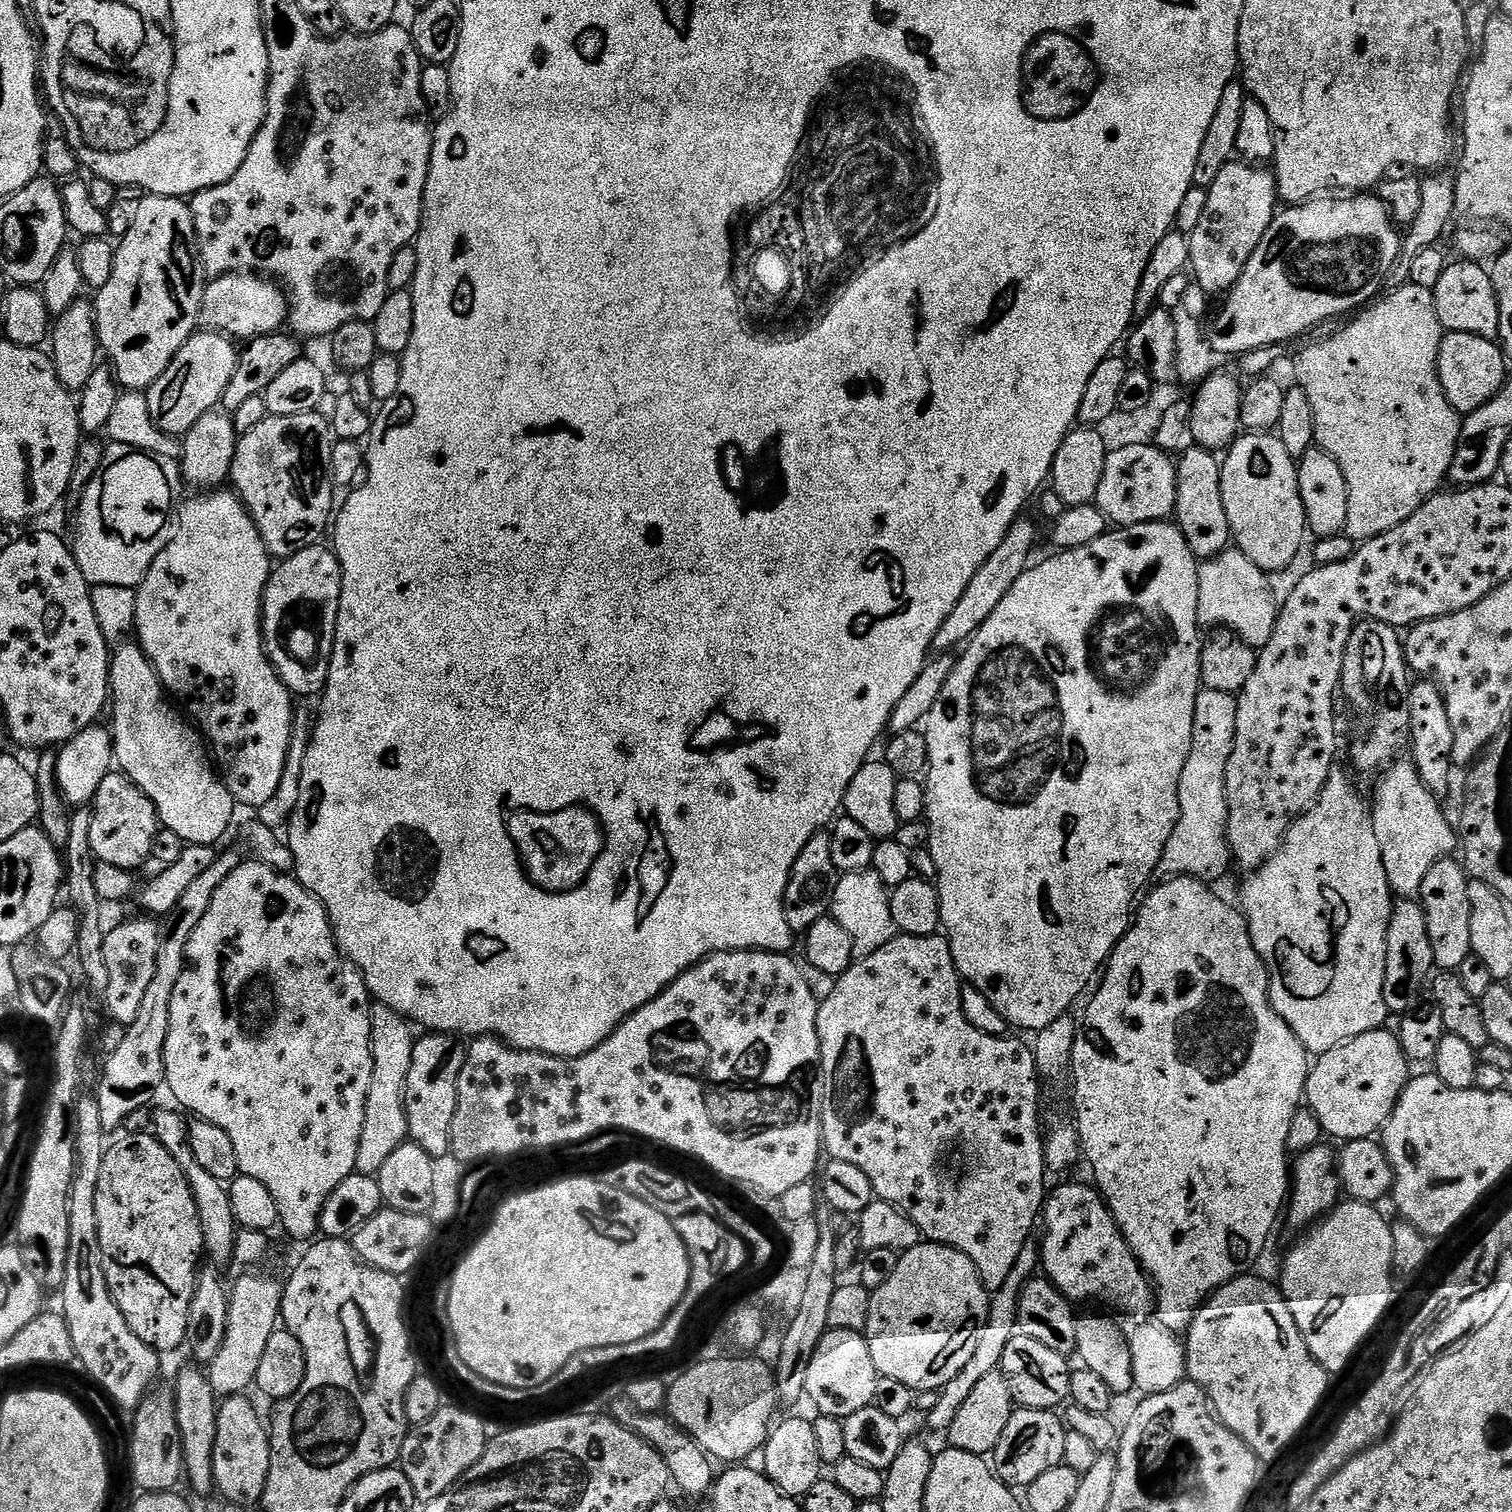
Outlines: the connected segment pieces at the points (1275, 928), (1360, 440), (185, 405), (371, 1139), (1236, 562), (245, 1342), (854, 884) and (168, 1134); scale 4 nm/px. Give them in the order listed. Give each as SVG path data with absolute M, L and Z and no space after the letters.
M1333 770L1328 775L1326 786L1316 799L1315 806L1292 823L1291 830L1284 835L1284 841L1280 843L1280 849L1245 880L1248 881L1240 892L1238 904L1244 913L1244 919L1248 922L1254 950L1258 950L1258 954L1268 967L1268 997L1274 1011L1282 1018L1282 1022L1286 1022L1286 1026L1290 1026L1290 1030L1294 1030L1298 1042L1302 1042L1304 1049L1310 1054L1329 1052L1334 1050L1334 1046L1350 1038L1358 1038L1358 1034L1384 1028L1387 1020L1390 1019L1384 997L1384 979L1386 978L1386 930L1390 926L1394 893L1387 882L1386 867L1383 866L1381 847L1378 846L1377 835L1374 834L1369 801L1367 799L1364 801L1360 797L1359 790L1352 785L1352 780L1346 773Z
M1407 282L1399 287L1393 287L1390 294L1381 295L1371 306L1365 307L1355 318L1349 319L1341 332L1320 340L1317 344L1308 344L1296 356L1296 380L1295 383L1310 398L1310 406L1314 409L1314 434L1316 435L1315 447L1326 450L1338 466L1342 466L1342 478L1346 478L1346 490L1350 498L1350 510L1346 510L1346 532L1353 541L1363 542L1372 540L1378 534L1386 530L1394 530L1410 514L1414 514L1423 504L1437 492L1448 480L1448 471L1454 462L1454 454L1458 446L1458 434L1460 433L1461 413L1450 406L1446 394L1442 390L1442 382L1438 378L1438 354L1444 341L1445 329L1440 324L1436 298L1433 289L1423 288L1417 284Z
M197 330L182 345L166 370L147 389L150 416L159 431L183 438L198 418L213 411L223 401L226 386L234 378L238 348L229 337L219 332Z
M372 1004L370 1030L372 1031L372 1061L374 1070L366 1098L366 1118L362 1122L362 1138L358 1142L356 1172L362 1176L376 1176L386 1158L409 1139L408 1119L404 1109L404 1092L408 1088L408 1075L412 1061L413 1025L399 1016L390 1006Z
M1227 548L1219 555L1203 561L1199 565L1198 580L1198 608L1201 625L1206 628L1208 626L1222 626L1218 628L1228 629L1245 645L1252 648L1264 647L1269 641L1270 634L1273 633L1280 605L1278 596L1276 600L1269 580L1271 580L1269 575L1254 565L1254 562L1251 562L1250 558L1246 558L1237 548Z
M240 1276L228 1293L226 1336L214 1357L206 1366L206 1375L217 1398L247 1393L256 1382L258 1366L270 1338L278 1331L280 1303L284 1297L283 1283L272 1276Z
M871 867L857 872L845 872L839 877L830 915L838 922L838 926L846 929L846 934L850 934L856 960L864 960L874 954L874 950L882 950L882 946L886 946L886 942L890 942L898 934L896 923L890 914L890 890Z
M157 1111L150 1128L158 1138L158 1142L162 1142L162 1146L166 1146L166 1150L170 1150L174 1162L178 1162L178 1166L182 1166L182 1170L186 1174L188 1185L194 1194L194 1202L198 1206L198 1218L202 1226L202 1238L204 1239L204 1251L207 1259L212 1259L209 1261L213 1265L225 1266L224 1264L233 1263L236 1254L236 1233L238 1231L234 1208L231 1206L231 1200L228 1197L228 1188L225 1181L212 1177L198 1163L198 1158L194 1158L190 1148L189 1121L187 1119L183 1120L179 1116L181 1113L176 1112L159 1113Z

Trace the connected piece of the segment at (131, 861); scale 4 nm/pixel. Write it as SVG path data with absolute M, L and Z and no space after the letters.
M121 772L109 773L98 788L92 809L91 848L101 863L131 871L149 859L160 823L155 805L136 783Z

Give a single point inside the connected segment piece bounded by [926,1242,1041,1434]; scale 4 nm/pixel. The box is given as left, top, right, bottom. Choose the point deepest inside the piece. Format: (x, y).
(1001, 1327)

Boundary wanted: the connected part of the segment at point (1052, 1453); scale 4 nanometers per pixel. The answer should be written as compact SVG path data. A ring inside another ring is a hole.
M1017 1407L1013 1411L994 1453L995 1473L1002 1483L1013 1490L1027 1490L1038 1477L1046 1474L1046 1470L1063 1464L1069 1429L1056 1415L1055 1411L1046 1408Z

